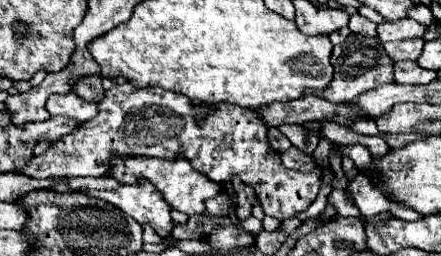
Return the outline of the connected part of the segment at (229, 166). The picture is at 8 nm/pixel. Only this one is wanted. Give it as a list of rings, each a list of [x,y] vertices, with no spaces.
[[[131,83],[115,85],[109,91],[105,91],[105,97],[99,103],[99,115],[95,119],[89,119],[87,123],[77,125],[69,135],[59,139],[51,145],[51,149],[43,155],[37,155],[31,159],[31,163],[19,171],[27,173],[35,179],[63,179],[63,177],[79,177],[79,175],[91,175],[91,177],[105,177],[111,175],[113,157],[159,157],[159,159],[189,159],[191,165],[207,175],[211,181],[229,181],[233,177],[239,177],[245,185],[251,185],[257,193],[257,199],[265,211],[265,215],[277,217],[279,221],[295,217],[297,213],[305,211],[317,197],[317,191],[321,187],[325,171],[333,173],[331,167],[323,169],[317,161],[313,171],[293,171],[287,169],[281,163],[281,155],[271,149],[267,139],[267,123],[261,119],[259,111],[251,111],[247,107],[231,105],[231,103],[217,103],[207,105],[209,113],[201,121],[195,117],[195,105],[185,95],[175,95],[171,91],[163,91],[161,87],[133,87]]]

